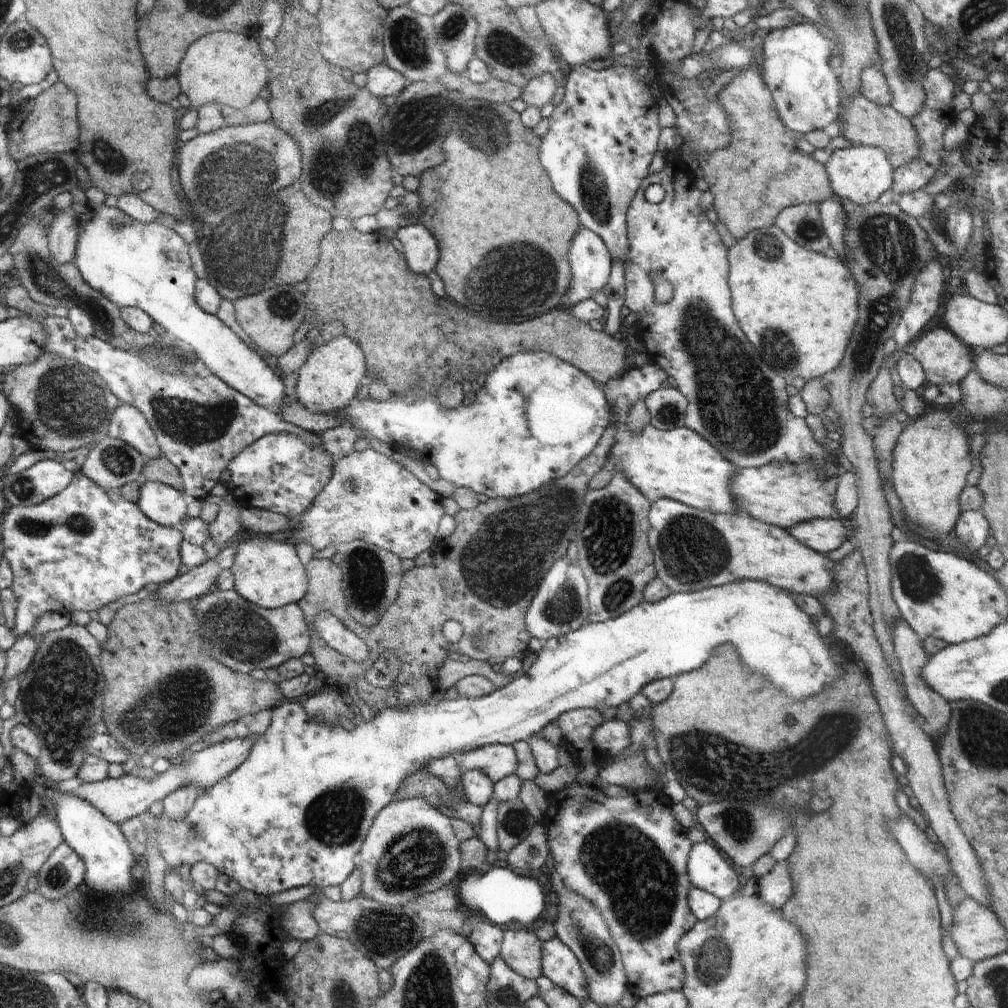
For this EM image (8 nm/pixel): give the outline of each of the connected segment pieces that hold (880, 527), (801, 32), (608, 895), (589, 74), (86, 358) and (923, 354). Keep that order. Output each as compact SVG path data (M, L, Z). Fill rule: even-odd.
M841 199L841 205L848 218L848 231L844 233L846 258L842 262L849 268L859 290L859 317L840 364L829 373L823 374L820 382L828 389L832 405L839 416L836 425L842 438L838 453L844 454L856 472L858 505L852 515L856 519L856 546L861 550L867 572L869 609L874 632L887 663L902 683L901 668L892 640L893 622L896 617L900 617L890 588L889 550L893 543L890 536L893 524L882 490L873 440L862 428L864 417L861 408L866 403L870 384L884 366L870 364L873 347L893 338L895 328L907 307L917 272L921 271L927 260L938 259L938 253L917 220L902 211L894 200L888 204L878 200L862 206L848 199Z
M799 23L790 25L783 29L774 29L761 39L763 49L761 50L761 65L758 72L771 90L777 111L783 120L784 127L804 136L811 130L823 129L841 116L840 84L838 71L830 66L830 56L839 53L838 42L827 38L816 25Z
M641 692L635 694L626 704L633 710L635 717L628 723L629 726L629 745L623 750L622 757L635 757L642 756L646 759L646 762L655 770L659 771L661 779L657 785L650 787L649 789L628 789L624 796L607 796L604 794L598 785L585 785L579 781L572 781L568 783L563 790L556 790L546 794L548 801L548 810L546 813L546 819L543 820L544 826L547 828L547 839L549 842L549 852L552 854L552 858L555 860L556 870L561 876L561 881L574 892L581 894L584 898L587 898L604 916L608 923L608 928L612 938L615 940L619 951L621 952L621 959L623 960L623 967L627 978L627 990L632 991L634 996L638 999L647 998L650 995L656 993L665 993L668 991L680 991L684 980L684 965L680 960L679 953L677 952L678 941L686 934L695 924L697 918L691 911L687 901L688 889L691 887L691 882L687 873L687 860L693 845L693 842L689 839L689 833L687 830L674 819L672 815L671 799L663 792L663 786L666 782L664 774L663 760L657 751L657 744L655 738L651 735L655 729L653 718L651 717L651 710L653 702L648 700L646 695Z
M621 65L601 70L572 67L564 88L554 102L554 110L549 116L549 130L541 139L539 148L539 161L550 174L556 194L576 210L582 228L592 230L604 241L614 262L621 260L624 266L629 253L627 210L641 182L649 175L661 131L658 101L648 93L648 87L641 83L639 77L646 71L631 68Z
M44 317L40 319L47 334L46 351L60 355L68 362L78 361L78 364L87 366L97 372L108 388L119 398L121 403L130 403L136 406L146 417L150 428L153 428L161 454L164 455L180 473L183 494L188 500L206 499L210 495L210 490L221 480L223 470L227 464L238 456L247 446L255 440L262 438L268 433L294 433L302 437L305 441L320 443L319 434L314 434L302 430L285 420L278 413L270 412L267 408L260 406L247 396L228 388L228 386L170 386L170 374L162 374L158 369L142 358L140 354L125 351L109 342L92 337L82 340L76 336L68 317Z
M943 327L934 328L916 338L912 344L911 352L914 358L918 360L923 368L927 383L933 385L945 385L946 383L957 384L972 370L973 350L965 345L957 335L954 335L949 329Z

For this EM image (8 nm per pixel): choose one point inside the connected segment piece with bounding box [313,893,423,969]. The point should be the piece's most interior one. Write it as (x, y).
(384, 936)

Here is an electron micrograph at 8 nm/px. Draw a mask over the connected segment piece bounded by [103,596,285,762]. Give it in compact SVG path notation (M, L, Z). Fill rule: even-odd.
M149 596L137 603L128 603L115 612L107 629L108 638L103 646L103 674L108 694L104 692L103 698L108 698L108 702L104 702L108 710L103 712L103 721L108 734L137 760L147 755L154 760L166 758L176 762L182 758L180 752L186 746L202 740L222 724L238 718L248 720L260 710L272 710L285 700L278 683L233 671L203 651L204 634L197 626L196 611L192 610L190 601L169 601Z

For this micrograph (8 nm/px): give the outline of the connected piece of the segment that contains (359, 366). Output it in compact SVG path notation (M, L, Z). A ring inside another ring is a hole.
M340 335L311 350L304 366L297 372L297 399L314 413L343 411L356 398L358 388L366 381L366 372L366 355L363 350L351 339Z

